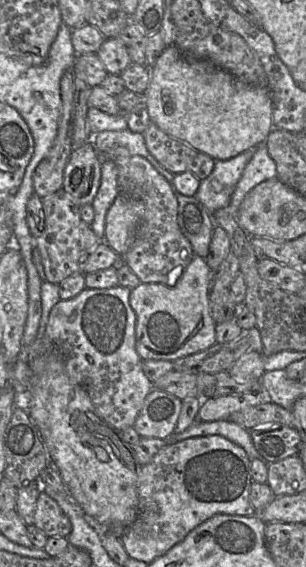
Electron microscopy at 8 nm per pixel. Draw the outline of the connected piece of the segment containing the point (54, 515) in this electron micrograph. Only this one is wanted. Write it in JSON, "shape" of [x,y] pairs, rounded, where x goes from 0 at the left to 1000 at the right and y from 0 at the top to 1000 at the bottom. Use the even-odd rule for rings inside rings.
{"shape":[[[134,864],[118,885],[108,924],[160,947],[219,949],[235,926],[186,885]]]}

